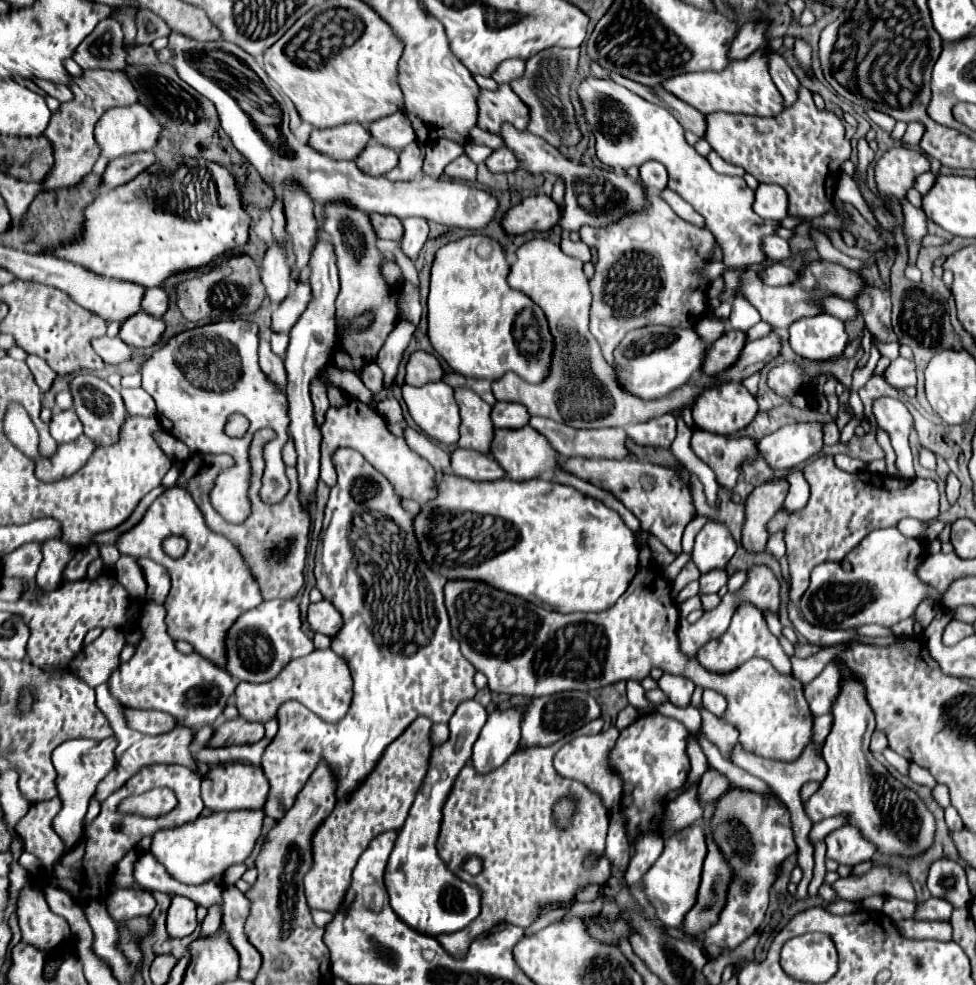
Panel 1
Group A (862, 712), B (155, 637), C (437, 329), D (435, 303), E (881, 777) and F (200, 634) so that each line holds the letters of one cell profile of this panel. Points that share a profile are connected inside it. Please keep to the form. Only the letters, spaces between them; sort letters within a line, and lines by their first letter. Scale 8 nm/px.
A E
B
C D
F

